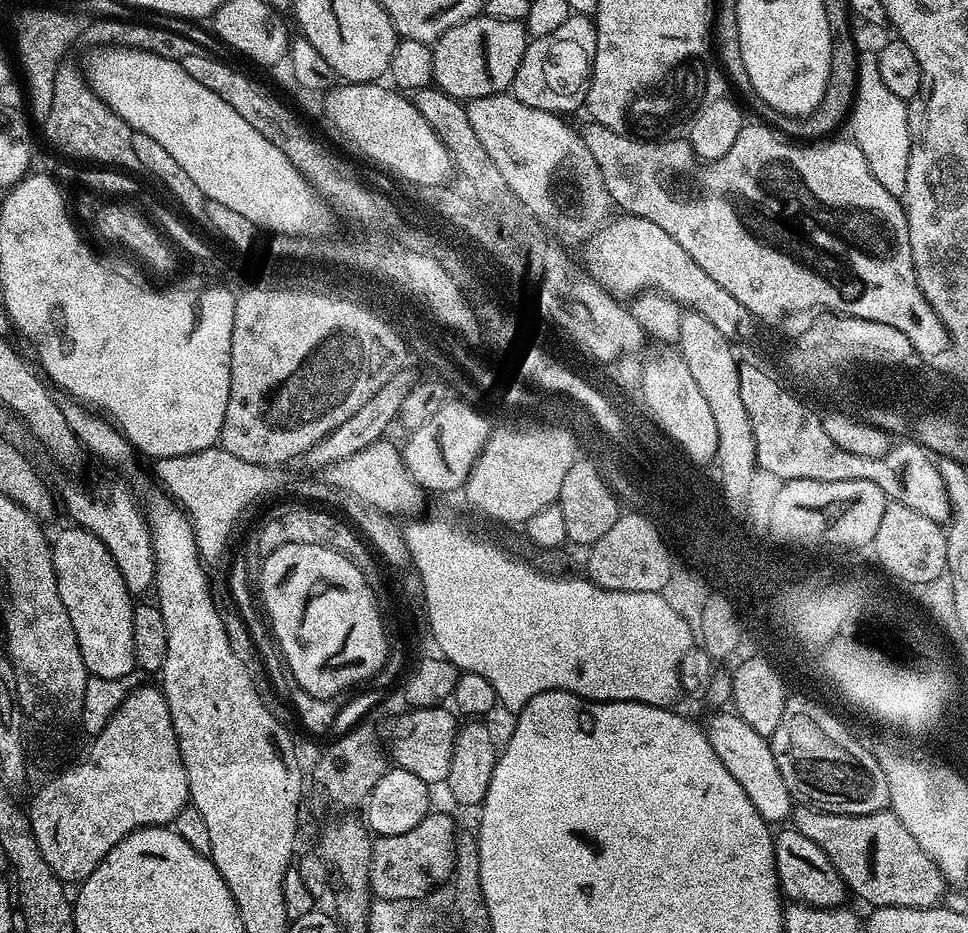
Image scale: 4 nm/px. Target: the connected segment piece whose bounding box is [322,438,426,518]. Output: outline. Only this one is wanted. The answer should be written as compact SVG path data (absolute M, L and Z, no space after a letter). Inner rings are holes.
M379 440L366 446L366 450L358 450L358 454L350 454L350 458L342 458L342 462L334 462L323 469L322 476L338 491L349 492L391 517L400 518L404 511L422 503L426 496L406 470L401 449L397 445L395 448L390 440Z

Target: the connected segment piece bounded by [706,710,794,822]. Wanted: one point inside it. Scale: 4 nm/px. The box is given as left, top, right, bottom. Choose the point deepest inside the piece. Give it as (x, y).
(748, 755)

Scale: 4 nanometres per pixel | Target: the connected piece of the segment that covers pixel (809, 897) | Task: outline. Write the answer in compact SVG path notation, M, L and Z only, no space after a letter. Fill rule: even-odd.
M793 828L778 832L775 842L775 866L783 895L793 903L808 904L814 908L841 907L848 896L844 879L834 870L825 851L816 842Z

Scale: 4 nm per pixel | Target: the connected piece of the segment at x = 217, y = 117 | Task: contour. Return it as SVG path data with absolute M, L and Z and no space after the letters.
M96 46L96 49L88 56L86 77L88 83L91 85L93 94L96 95L110 111L116 114L118 118L124 120L133 132L146 134L146 138L150 138L155 144L162 146L172 159L172 162L182 166L182 170L189 175L191 182L194 182L194 185L196 185L198 190L204 195L205 201L210 201L215 197L216 200L221 200L228 204L229 208L235 208L237 212L242 212L244 215L252 217L252 220L260 221L260 224L266 224L272 228L279 228L290 232L312 232L317 238L327 237L329 233L331 233L328 231L332 228L333 213L330 211L325 197L321 196L320 193L308 183L308 179L292 165L290 158L286 158L282 154L282 150L278 150L278 146L274 146L274 142L262 138L262 134L258 134L258 130L254 130L254 126L250 126L250 122L246 122L246 118L242 118L242 114L238 114L238 110L234 110L234 106L222 102L222 98L218 98L218 94L214 94L214 90L206 90L206 86L202 86L202 82L197 82L194 78L190 78L190 74L186 74L186 70L181 61L162 58L156 54L143 52L137 48Z

